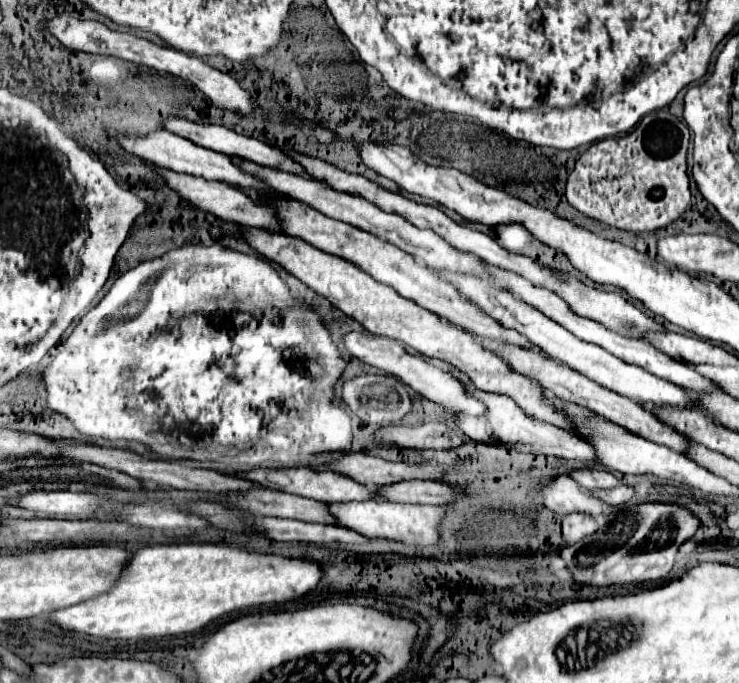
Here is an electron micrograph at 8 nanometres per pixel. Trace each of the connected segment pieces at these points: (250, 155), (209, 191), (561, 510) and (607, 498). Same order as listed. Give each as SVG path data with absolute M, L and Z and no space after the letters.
M169 115L167 119L161 121L161 125L179 135L179 137L185 137L189 141L193 141L195 145L201 145L205 149L211 149L211 151L217 151L217 153L225 153L225 155L237 155L237 157L243 157L243 159L249 159L249 161L255 161L259 165L267 165L267 167L277 167L281 171L289 171L289 173L299 173L301 177L307 177L307 173L301 169L301 165L297 165L293 159L289 159L287 155L283 155L277 147L271 147L263 141L257 141L257 139L251 139L251 137L245 137L245 135L239 135L235 133L233 129L227 129L223 125L211 125L211 123L193 123L185 117L177 117L177 115Z
M143 161L153 173L161 175L167 183L169 189L173 189L181 199L189 201L193 207L201 209L201 211L207 211L219 219L225 219L225 221L233 221L233 223L241 223L241 225L249 225L249 227L261 227L261 229L271 229L271 231L281 231L279 229L279 221L273 213L271 207L267 205L257 205L253 201L247 201L247 197L239 191L239 189L233 189L231 185L227 183L221 183L221 181L207 181L207 179L201 179L201 177L193 177L193 175L185 175L185 173L177 173L177 171L171 171L171 169L165 169L165 167L157 167L155 163L151 161Z
M563 473L549 477L549 481L543 487L539 487L539 491L545 507L549 507L559 515L573 513L573 511L601 515L603 511L603 501L595 499L587 489L577 485L573 477Z
M617 485L615 489L603 489L603 491L597 491L595 495L609 505L625 505L635 495L635 489L631 485Z

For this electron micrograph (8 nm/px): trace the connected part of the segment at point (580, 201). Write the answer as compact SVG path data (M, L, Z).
M667 109L645 115L629 133L591 145L567 179L569 203L587 217L607 225L643 233L675 221L689 205L687 125Z

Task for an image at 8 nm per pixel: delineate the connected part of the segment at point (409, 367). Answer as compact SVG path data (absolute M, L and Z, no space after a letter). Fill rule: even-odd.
M351 331L351 333L343 335L343 345L359 361L363 361L367 365L373 365L373 367L377 367L377 369L381 369L381 371L385 371L389 375L395 375L405 385L409 385L413 391L421 393L423 397L427 397L433 403L439 403L439 405L443 405L447 409L455 409L457 407L459 411L473 413L473 415L485 413L485 405L481 405L479 401L473 401L473 397L465 397L463 385L451 373L445 373L439 367L431 365L429 361L425 361L421 357L415 357L399 341L393 341L389 337L379 337L379 335L373 335L373 333Z

